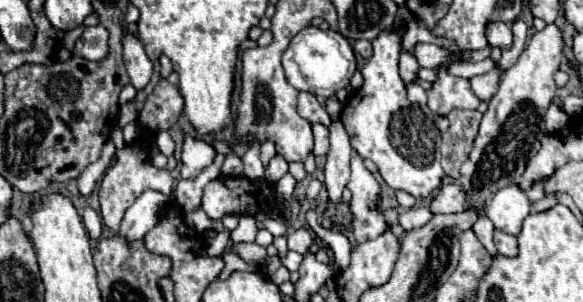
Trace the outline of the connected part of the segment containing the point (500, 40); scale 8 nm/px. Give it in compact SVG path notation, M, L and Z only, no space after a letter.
M500 21L490 23L486 27L486 37L488 37L488 43L492 47L498 47L502 51L512 47L512 29L506 23L500 23Z

